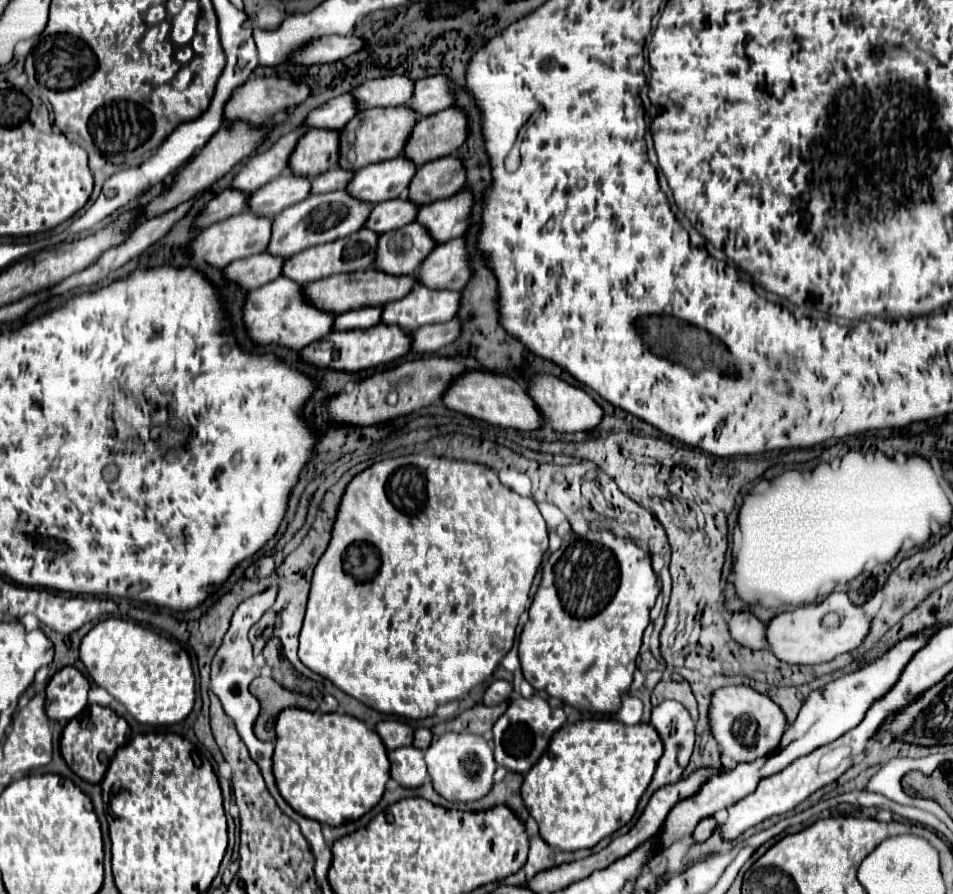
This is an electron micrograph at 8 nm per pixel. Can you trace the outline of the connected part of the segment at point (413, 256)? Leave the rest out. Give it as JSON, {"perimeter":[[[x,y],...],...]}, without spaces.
{"perimeter":[[[408,223],[378,239],[372,267],[388,275],[412,275],[434,247],[436,243],[422,225]]]}

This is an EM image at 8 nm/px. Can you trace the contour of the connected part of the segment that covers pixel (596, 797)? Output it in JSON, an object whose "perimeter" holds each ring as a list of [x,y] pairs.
{"perimeter":[[[588,719],[564,725],[554,735],[554,741],[550,741],[550,749],[542,755],[542,761],[538,761],[538,765],[534,765],[534,769],[524,777],[522,785],[524,803],[538,823],[542,839],[562,851],[590,849],[624,827],[636,813],[638,801],[648,789],[662,753],[662,739],[650,723],[624,725],[616,719]]]}

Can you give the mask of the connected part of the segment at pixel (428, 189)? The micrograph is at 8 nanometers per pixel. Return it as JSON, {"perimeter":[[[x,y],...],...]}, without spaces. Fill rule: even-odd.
{"perimeter":[[[442,157],[420,165],[404,197],[416,205],[428,205],[456,195],[464,185],[464,167],[456,157]]]}

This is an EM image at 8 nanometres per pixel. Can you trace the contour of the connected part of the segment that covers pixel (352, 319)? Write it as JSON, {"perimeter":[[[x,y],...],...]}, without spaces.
{"perimeter":[[[360,307],[354,311],[346,311],[338,317],[334,317],[332,331],[348,331],[348,329],[366,329],[378,325],[382,309],[380,307]]]}

